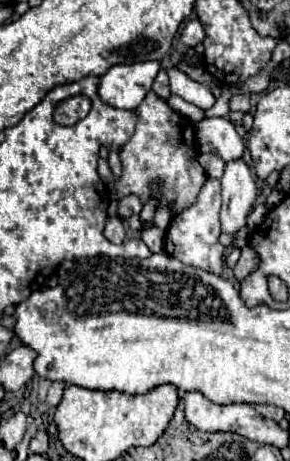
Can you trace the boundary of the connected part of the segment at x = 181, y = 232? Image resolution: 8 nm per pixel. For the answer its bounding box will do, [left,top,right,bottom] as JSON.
[166,179,224,275]

